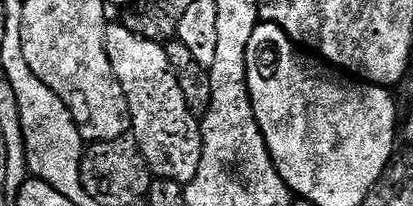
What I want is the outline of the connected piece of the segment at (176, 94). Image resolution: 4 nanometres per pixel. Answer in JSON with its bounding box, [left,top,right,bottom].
[106,25,204,184]

